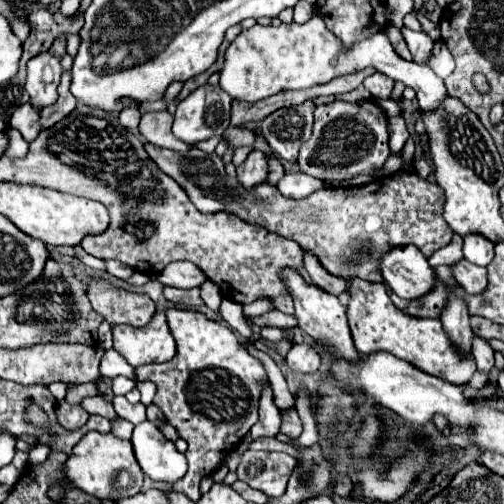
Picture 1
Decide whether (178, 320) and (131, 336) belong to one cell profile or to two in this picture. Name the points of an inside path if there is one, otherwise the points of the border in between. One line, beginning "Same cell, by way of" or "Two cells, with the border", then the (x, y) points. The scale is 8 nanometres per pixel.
Two cells, with the border (135, 368), (150, 364), (166, 363), (167, 361), (173, 359), (173, 357), (175, 356), (175, 338), (171, 333), (165, 311)

